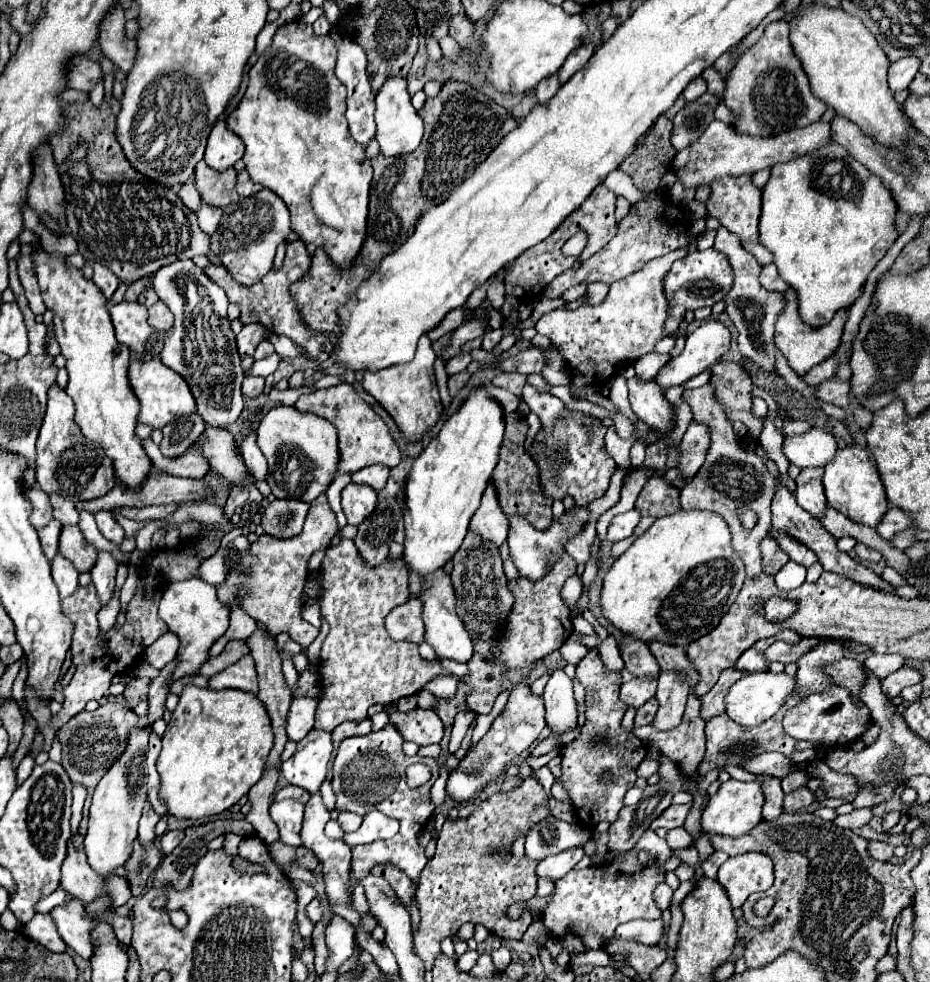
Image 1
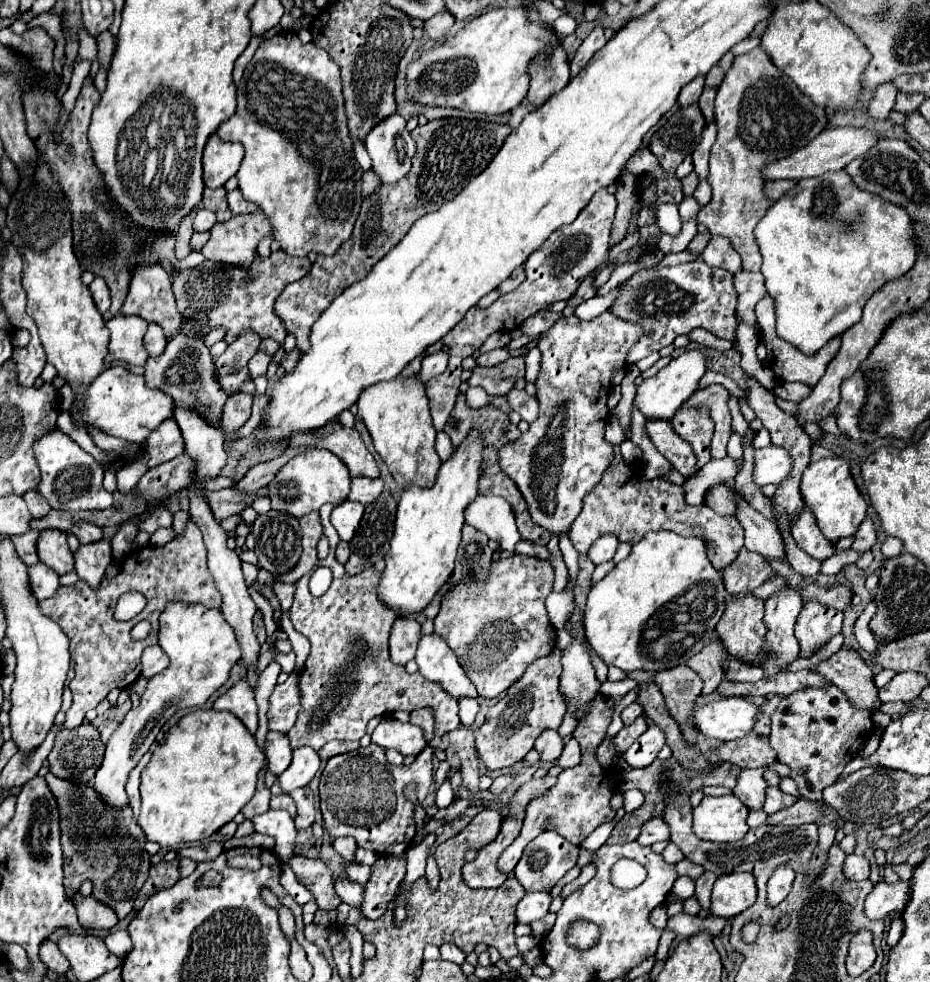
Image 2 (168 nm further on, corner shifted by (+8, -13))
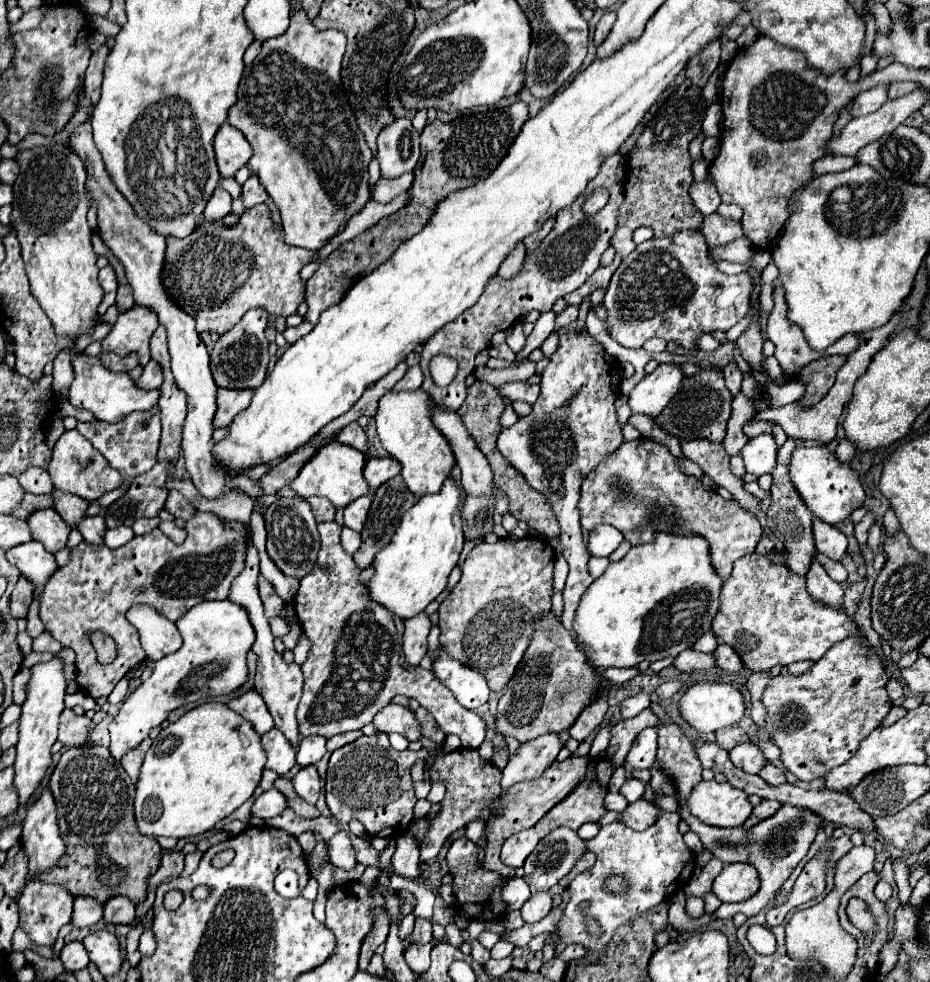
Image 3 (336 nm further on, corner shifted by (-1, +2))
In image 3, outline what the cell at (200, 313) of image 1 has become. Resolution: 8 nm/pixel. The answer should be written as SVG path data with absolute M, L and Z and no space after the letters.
M149 360L149 364L145 366L141 378L137 378L137 386L145 388L145 390L151 390L151 388L159 388L161 380L163 380L161 366L157 364L157 360Z

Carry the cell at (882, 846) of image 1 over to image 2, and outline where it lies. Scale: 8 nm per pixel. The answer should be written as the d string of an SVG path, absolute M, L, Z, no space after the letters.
M848 855L844 861L844 877L850 881L864 881L870 877L870 863L866 857Z

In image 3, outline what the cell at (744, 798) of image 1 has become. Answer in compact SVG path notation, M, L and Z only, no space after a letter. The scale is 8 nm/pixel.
M715 780L701 782L687 800L689 812L697 816L703 824L733 828L741 826L751 816L749 796L727 782L719 784Z

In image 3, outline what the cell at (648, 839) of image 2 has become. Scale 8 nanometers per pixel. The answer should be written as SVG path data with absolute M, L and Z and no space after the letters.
M637 800L623 810L621 822L633 830L645 830L657 822L657 816L661 816L661 812L663 810L657 804L653 804L649 800Z

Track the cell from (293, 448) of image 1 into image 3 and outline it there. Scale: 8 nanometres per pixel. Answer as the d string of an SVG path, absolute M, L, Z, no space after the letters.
M331 440L329 444L321 446L313 458L309 458L305 462L305 466L301 468L301 474L297 474L297 478L289 482L289 488L293 492L297 492L297 496L301 496L301 498L325 496L337 508L345 508L355 498L369 494L369 486L363 478L363 466L365 466L365 454L361 454L359 450L345 446L337 440Z

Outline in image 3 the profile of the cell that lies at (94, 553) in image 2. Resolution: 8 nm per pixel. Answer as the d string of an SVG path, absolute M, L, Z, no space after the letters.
M87 516L79 526L77 530L83 534L83 540L93 544L93 546L103 546L103 536L107 532L107 526L105 526L105 518L103 516Z

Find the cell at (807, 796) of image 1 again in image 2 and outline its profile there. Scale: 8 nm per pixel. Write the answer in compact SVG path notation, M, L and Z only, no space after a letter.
M768 785L766 787L766 801L764 801L764 811L766 813L776 813L784 807L790 807L796 803L796 797L788 795L788 793L782 793L778 787L772 787Z

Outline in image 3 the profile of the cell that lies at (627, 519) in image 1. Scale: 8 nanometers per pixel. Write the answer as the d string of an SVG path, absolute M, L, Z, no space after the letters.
M597 526L589 532L589 544L587 550L591 556L609 556L619 544L623 536L613 526Z

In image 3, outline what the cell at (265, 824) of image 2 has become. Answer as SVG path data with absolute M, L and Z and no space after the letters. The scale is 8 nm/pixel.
M271 788L271 790L263 792L263 794L255 800L255 804L253 804L253 808L251 808L251 814L267 820L267 818L273 818L273 816L281 814L285 808L287 808L285 796L283 796L281 792L277 792L277 788Z

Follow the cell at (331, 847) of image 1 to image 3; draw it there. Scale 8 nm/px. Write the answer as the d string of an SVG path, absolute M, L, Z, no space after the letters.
M315 766L301 768L297 772L297 776L293 778L293 786L295 786L295 792L303 800L307 800L309 804L315 804L319 798L319 792L321 792L321 778L317 774L317 768Z

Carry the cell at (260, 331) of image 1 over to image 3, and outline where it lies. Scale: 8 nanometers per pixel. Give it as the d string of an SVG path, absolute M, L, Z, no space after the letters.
M263 308L249 310L237 326L233 326L229 332L225 332L215 348L211 350L211 372L217 382L217 386L223 388L257 388L265 380L267 364L269 364L269 342L265 338L265 326L267 326L269 314Z

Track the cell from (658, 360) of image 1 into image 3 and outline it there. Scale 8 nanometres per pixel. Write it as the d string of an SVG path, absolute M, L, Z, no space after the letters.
M675 458L677 460L677 464L679 464L679 468L685 472L685 474L693 474L695 478L703 478L703 470L697 466L697 464L693 464L691 460L687 460L687 458Z

